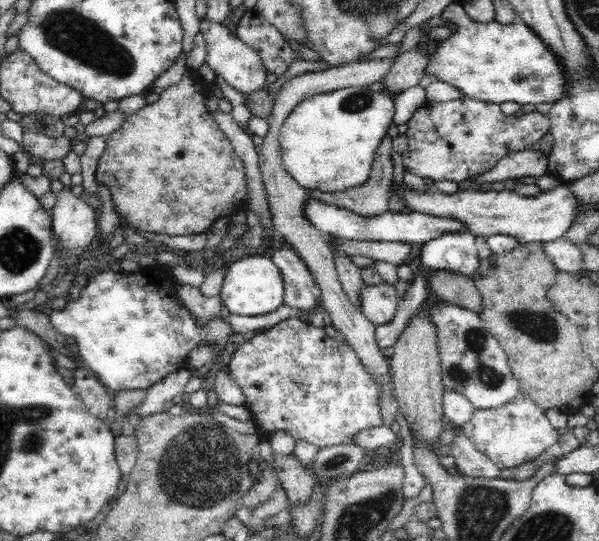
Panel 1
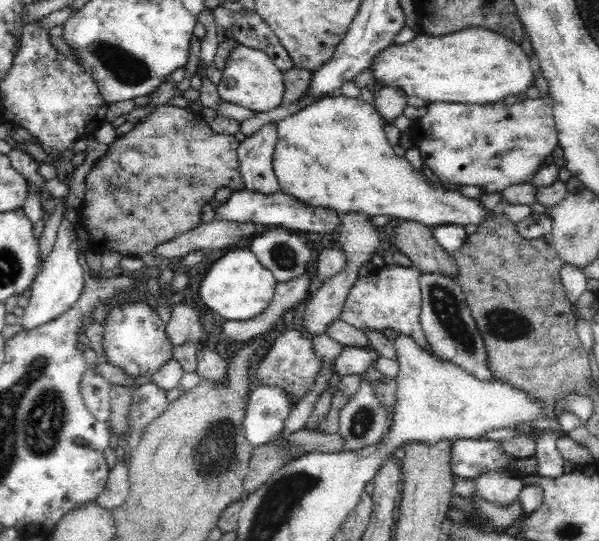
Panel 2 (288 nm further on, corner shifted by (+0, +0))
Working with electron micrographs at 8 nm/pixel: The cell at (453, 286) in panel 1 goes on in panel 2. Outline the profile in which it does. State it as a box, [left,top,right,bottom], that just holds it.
[394,220,458,278]

